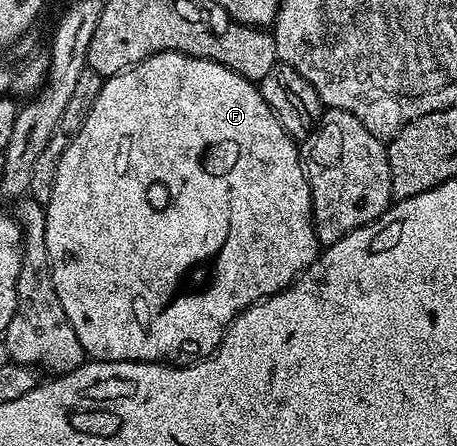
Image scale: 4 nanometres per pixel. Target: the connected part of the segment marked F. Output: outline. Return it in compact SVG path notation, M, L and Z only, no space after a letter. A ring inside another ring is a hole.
M162 52L150 56L146 61L132 66L128 70L116 74L107 79L98 92L98 100L90 108L86 120L79 130L72 135L72 143L62 152L62 160L58 160L58 168L54 176L54 196L50 196L50 204L44 211L46 216L46 248L50 252L50 264L52 265L52 279L54 280L54 292L58 292L58 300L62 300L62 312L70 320L74 332L78 332L78 340L82 344L85 355L89 359L98 362L163 362L165 364L191 364L197 360L203 360L215 354L229 324L238 317L243 310L248 310L255 302L263 302L271 294L278 294L295 282L301 274L311 267L318 257L318 243L316 241L316 230L312 227L312 193L308 176L304 172L302 161L302 150L297 139L291 138L282 128L282 124L274 116L274 112L266 104L266 100L260 94L260 87L255 82L246 80L238 72L226 68L217 62L211 62L205 58L191 58L188 54L175 54Z

